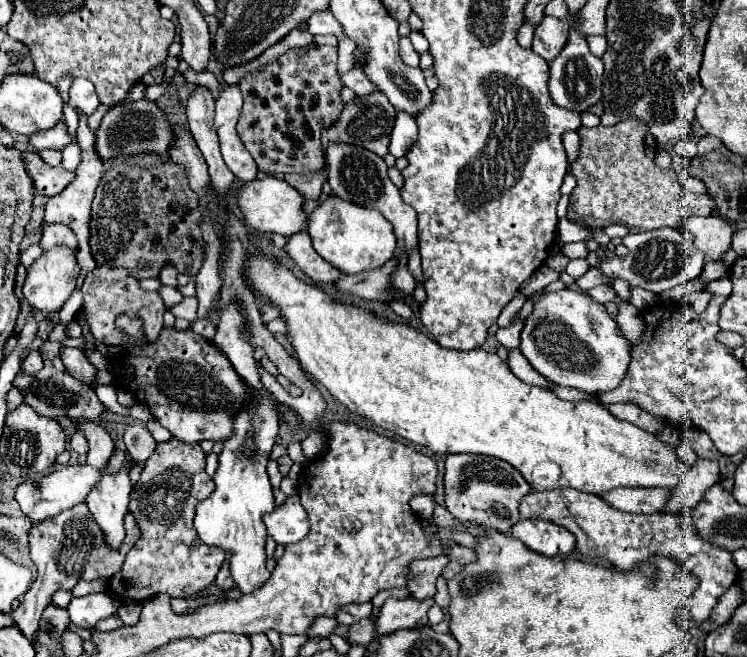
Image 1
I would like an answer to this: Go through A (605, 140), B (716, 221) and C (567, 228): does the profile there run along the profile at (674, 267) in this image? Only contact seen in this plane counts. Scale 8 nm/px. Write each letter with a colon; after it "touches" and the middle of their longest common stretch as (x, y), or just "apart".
A: touches (657, 227)
B: touches (694, 242)
C: apart

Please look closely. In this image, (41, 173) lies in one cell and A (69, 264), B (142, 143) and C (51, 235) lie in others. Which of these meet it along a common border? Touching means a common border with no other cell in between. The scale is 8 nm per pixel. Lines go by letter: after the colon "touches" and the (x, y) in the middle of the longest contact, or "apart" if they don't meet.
A: apart
B: apart
C: apart

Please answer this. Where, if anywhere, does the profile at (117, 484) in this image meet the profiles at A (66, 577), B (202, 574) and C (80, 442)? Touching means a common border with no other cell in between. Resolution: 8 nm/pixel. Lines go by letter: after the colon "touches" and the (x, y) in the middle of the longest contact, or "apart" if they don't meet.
A: touches (102, 532)
B: touches (129, 500)
C: apart

